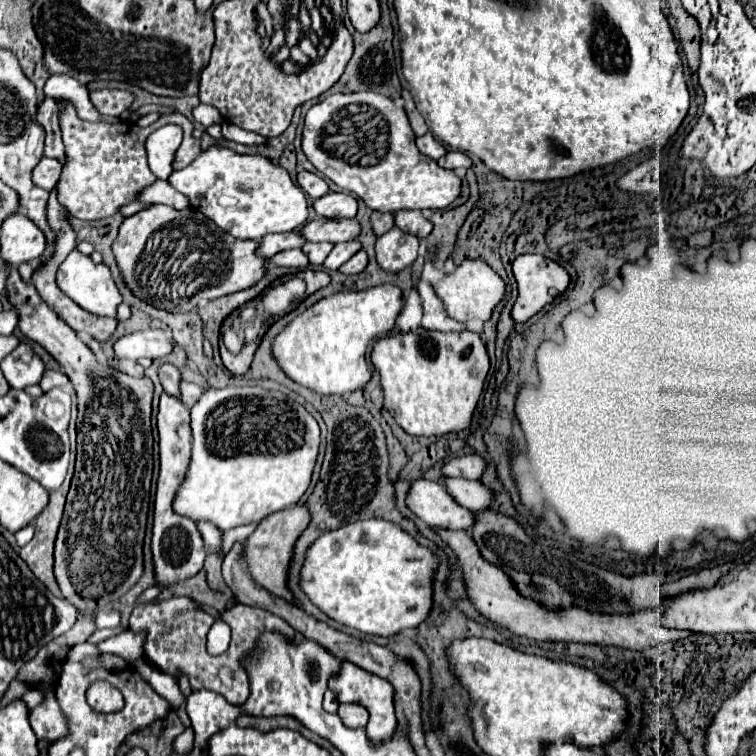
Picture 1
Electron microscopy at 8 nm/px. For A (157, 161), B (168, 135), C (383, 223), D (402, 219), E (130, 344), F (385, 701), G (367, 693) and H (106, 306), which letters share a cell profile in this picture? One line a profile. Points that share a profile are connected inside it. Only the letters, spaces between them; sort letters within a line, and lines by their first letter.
A B
C
D
E
F G
H

